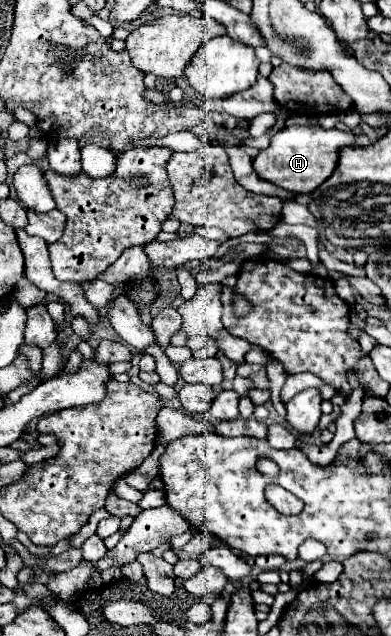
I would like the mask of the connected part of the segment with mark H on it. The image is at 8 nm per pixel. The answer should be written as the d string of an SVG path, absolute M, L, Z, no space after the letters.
M290 125L272 135L270 145L260 149L252 165L256 173L292 193L312 193L320 183L324 183L338 163L338 149L344 145L354 145L354 135L340 129L324 129L320 125Z

